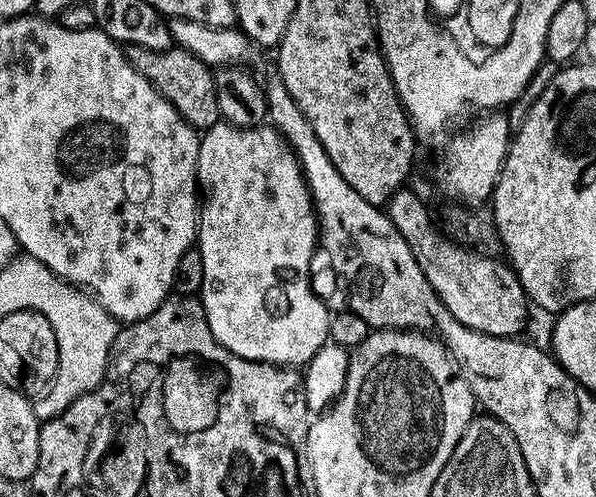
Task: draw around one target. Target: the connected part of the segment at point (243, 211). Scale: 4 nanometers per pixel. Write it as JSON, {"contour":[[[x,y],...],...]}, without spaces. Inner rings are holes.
{"contour":[[[218,121],[212,128],[208,128],[201,135],[198,144],[198,181],[204,187],[204,201],[198,215],[198,237],[196,249],[204,260],[204,284],[200,291],[200,301],[208,328],[212,328],[212,336],[216,336],[219,346],[223,346],[231,354],[238,354],[253,362],[272,362],[276,366],[302,368],[316,356],[317,350],[328,342],[328,335],[332,325],[330,314],[326,306],[314,295],[310,287],[310,261],[314,258],[314,246],[319,245],[318,215],[314,213],[314,201],[310,198],[310,190],[302,175],[302,166],[298,162],[298,155],[284,140],[280,131],[269,124],[260,126],[229,126],[227,122]]]}

